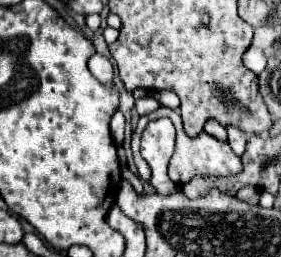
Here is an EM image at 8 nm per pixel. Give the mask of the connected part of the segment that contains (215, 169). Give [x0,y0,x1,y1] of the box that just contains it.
[131,107,243,185]

